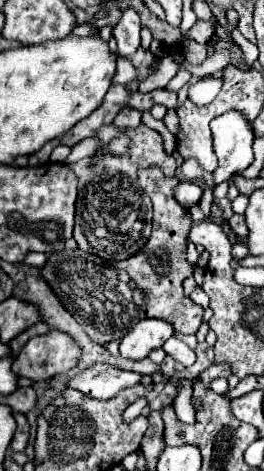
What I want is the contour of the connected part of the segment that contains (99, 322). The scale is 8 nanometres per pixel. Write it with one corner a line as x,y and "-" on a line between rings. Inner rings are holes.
151,167
139,171
139,185
153,203
153,235
137,255
127,261
105,261
81,249
63,249
53,253
41,269
65,309
81,323
89,339
103,347
147,317
171,323
177,333
197,333
203,323
203,309
183,293
183,281
193,275
195,265
187,261
187,235
193,219
173,197
179,177
165,177
161,169

